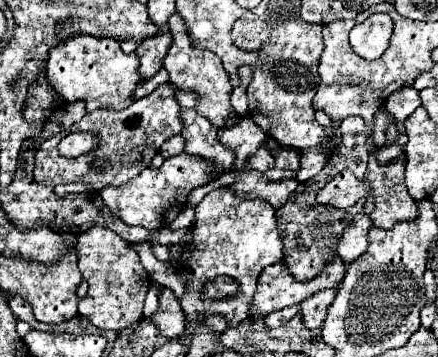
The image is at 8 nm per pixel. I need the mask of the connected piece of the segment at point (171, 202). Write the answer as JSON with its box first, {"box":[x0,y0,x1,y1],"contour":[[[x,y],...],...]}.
{"box":[99,153,213,231],"contour":[[[179,153],[175,157],[165,159],[161,169],[149,167],[121,187],[105,187],[99,195],[123,223],[141,225],[149,231],[155,231],[157,227],[167,227],[183,211],[183,207],[187,207],[187,197],[193,189],[209,185],[213,181],[213,177],[207,175],[211,171],[213,165],[205,163],[205,159],[199,159],[197,155],[189,153]]]}

